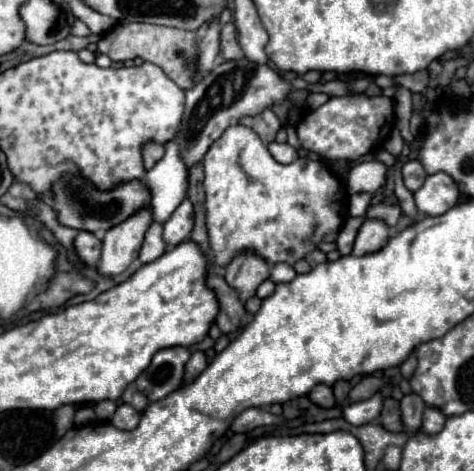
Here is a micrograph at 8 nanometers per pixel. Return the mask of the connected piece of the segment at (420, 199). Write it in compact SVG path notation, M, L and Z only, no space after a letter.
M432 174L426 178L424 186L414 192L414 202L418 214L422 216L442 216L450 206L458 202L458 186L448 174Z

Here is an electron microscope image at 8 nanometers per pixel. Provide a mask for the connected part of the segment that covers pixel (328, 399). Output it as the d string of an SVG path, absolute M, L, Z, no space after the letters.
M318 384L314 386L314 390L310 392L310 400L322 408L332 408L336 402L334 402L334 394L332 394L332 388L326 386L326 384Z

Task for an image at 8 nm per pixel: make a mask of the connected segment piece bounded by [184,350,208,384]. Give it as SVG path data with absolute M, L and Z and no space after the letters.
M196 350L194 354L192 354L192 358L188 360L188 364L186 364L186 376L184 376L184 384L186 382L192 382L204 368L206 368L206 356L204 356L204 352L200 352L200 350Z

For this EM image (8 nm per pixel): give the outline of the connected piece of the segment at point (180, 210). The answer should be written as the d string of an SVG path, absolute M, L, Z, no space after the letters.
M184 198L182 204L174 210L174 214L164 224L164 242L168 246L176 246L178 242L190 238L192 228L194 228L194 208L190 200Z

